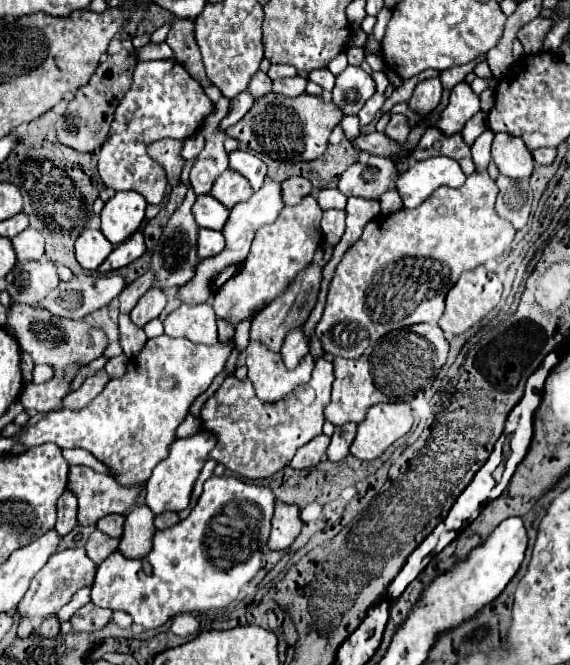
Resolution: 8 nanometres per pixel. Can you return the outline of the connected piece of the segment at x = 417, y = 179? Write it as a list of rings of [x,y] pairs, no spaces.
[[[430,157],[424,161],[416,161],[408,171],[398,179],[398,193],[404,201],[404,207],[414,209],[426,197],[430,197],[438,187],[460,187],[464,185],[466,175],[460,165],[450,157]]]

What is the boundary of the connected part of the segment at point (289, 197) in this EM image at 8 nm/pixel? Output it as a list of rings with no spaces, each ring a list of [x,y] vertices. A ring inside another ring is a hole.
[[[288,177],[286,181],[282,181],[284,205],[296,205],[310,191],[312,191],[312,183],[304,177]]]

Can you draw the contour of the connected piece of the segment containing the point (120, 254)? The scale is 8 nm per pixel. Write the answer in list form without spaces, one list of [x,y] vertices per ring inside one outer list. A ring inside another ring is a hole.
[[[140,231],[132,233],[130,239],[122,241],[120,245],[114,247],[114,251],[106,257],[106,261],[98,267],[100,273],[108,273],[108,271],[114,271],[114,269],[120,269],[128,263],[132,263],[134,259],[138,259],[140,255],[144,255],[146,251],[146,245],[144,245],[144,235]]]

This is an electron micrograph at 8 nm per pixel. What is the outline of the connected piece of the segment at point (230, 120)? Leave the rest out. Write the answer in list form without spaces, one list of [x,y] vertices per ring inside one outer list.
[[[248,91],[240,93],[238,97],[234,97],[234,99],[232,99],[232,103],[230,103],[230,111],[228,111],[228,115],[220,121],[218,131],[226,133],[226,129],[228,129],[228,127],[232,127],[234,123],[238,123],[238,121],[240,121],[240,119],[250,111],[252,103],[254,103],[254,99],[250,97],[250,93],[248,93]]]

